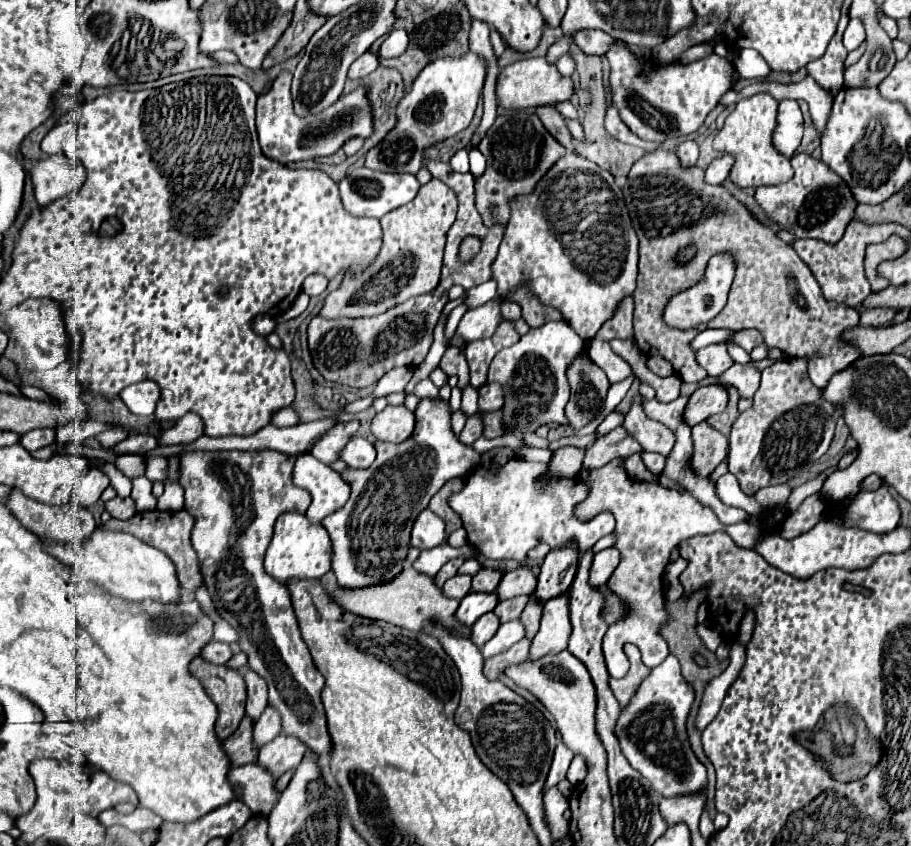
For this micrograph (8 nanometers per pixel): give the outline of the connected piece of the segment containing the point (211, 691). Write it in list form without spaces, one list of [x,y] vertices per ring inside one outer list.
[[[203,658],[193,660],[191,672],[201,680],[205,692],[219,708],[217,736],[227,740],[245,716],[245,680],[229,666],[217,666]]]

